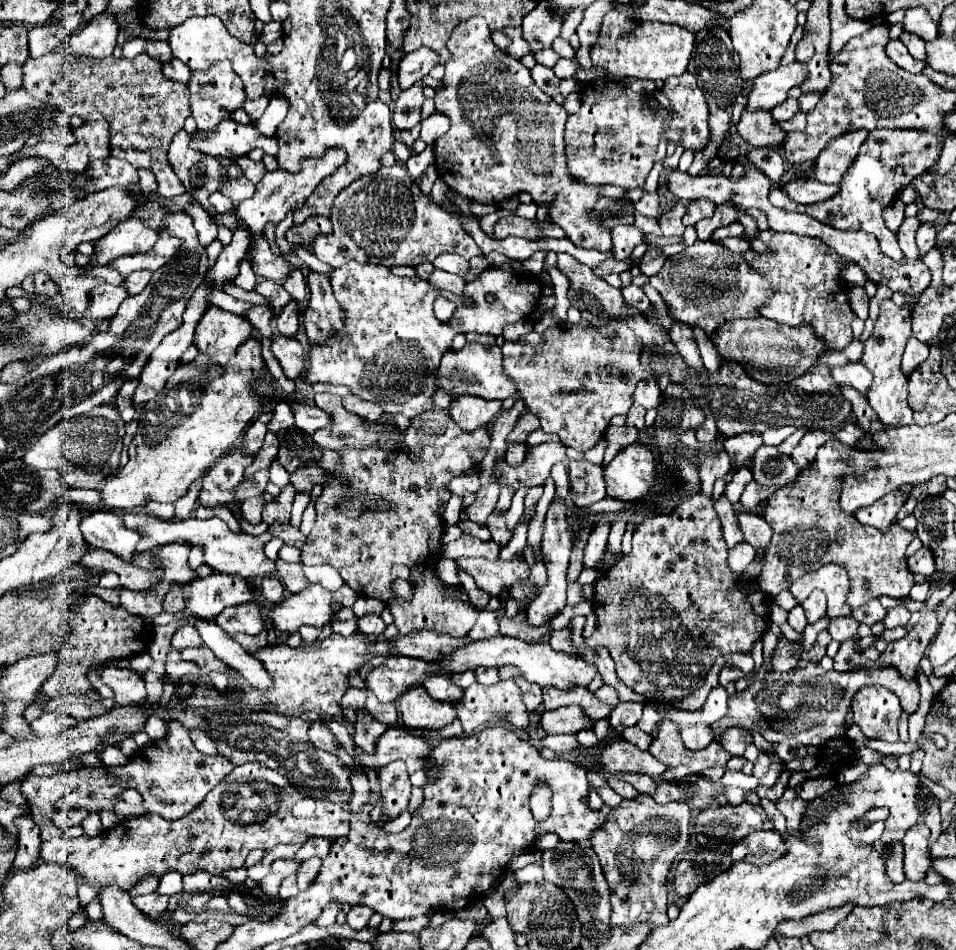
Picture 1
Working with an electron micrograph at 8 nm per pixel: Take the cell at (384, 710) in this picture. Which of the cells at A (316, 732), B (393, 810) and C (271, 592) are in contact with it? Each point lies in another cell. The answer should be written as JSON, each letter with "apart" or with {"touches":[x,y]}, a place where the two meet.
{"A":"apart","B":"apart","C":"apart"}

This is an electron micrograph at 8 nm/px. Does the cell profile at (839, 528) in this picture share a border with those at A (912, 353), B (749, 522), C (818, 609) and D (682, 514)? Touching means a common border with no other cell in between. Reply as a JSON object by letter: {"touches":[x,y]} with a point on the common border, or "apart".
{"A":"apart","B":{"touches":[770,528]},"C":"apart","D":{"touches":[762,589]}}

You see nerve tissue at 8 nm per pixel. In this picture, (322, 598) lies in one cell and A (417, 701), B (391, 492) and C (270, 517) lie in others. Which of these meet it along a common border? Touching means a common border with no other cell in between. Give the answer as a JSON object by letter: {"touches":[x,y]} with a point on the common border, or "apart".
{"A":"apart","B":{"touches":[351,588]},"C":"apart"}

